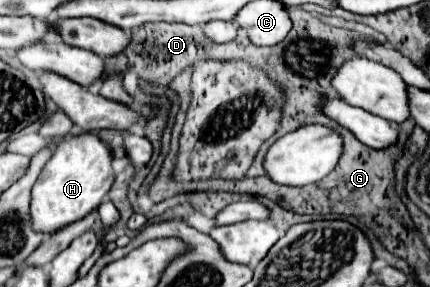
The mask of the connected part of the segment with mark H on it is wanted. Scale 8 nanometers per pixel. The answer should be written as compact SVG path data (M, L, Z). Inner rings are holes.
M80 132L76 136L64 138L56 146L52 158L46 162L36 186L32 188L30 214L36 230L52 234L52 230L60 230L60 226L84 218L84 214L90 214L90 210L102 204L112 182L112 152L98 134Z

